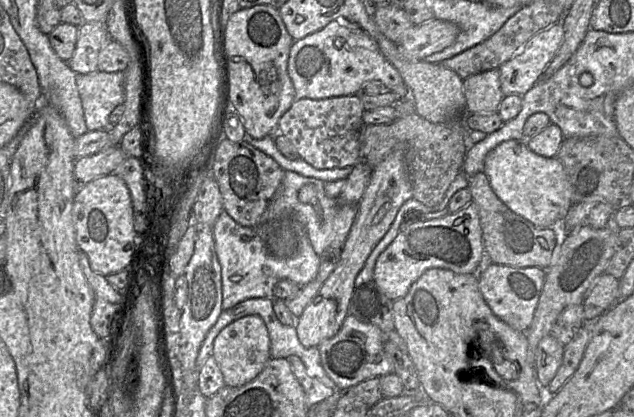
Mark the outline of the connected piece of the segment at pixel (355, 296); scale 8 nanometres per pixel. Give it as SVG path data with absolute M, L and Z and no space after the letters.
M375 282L355 287L349 303L349 314L363 323L373 324L385 333L395 329L393 301L378 288Z

